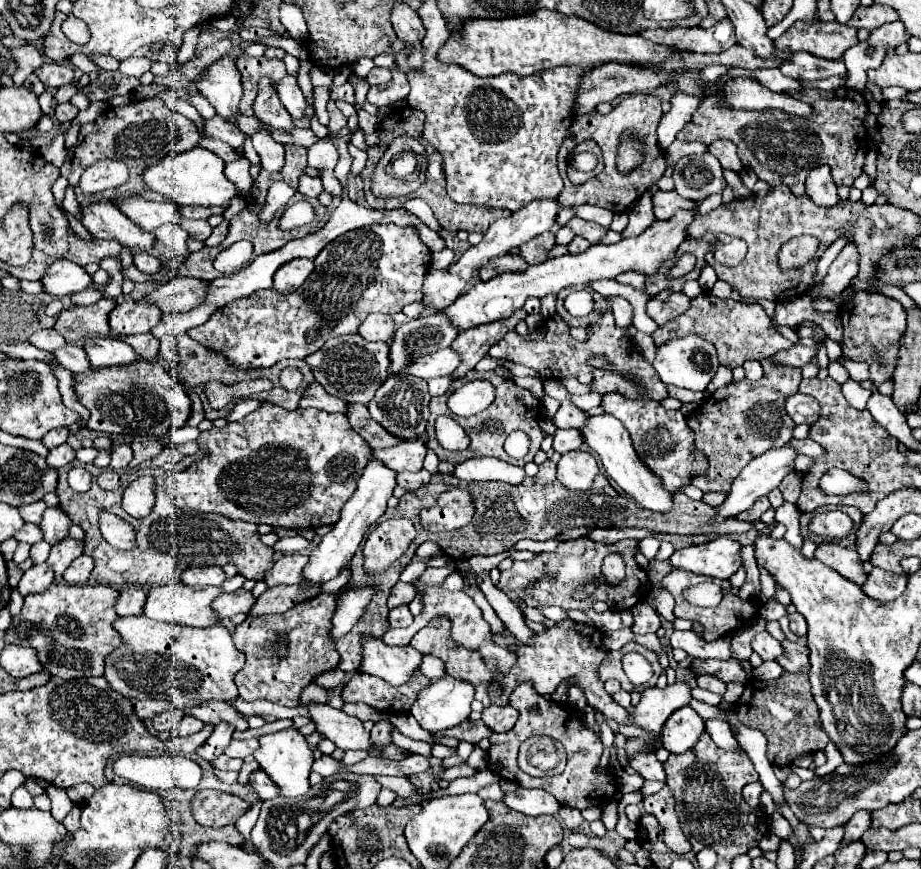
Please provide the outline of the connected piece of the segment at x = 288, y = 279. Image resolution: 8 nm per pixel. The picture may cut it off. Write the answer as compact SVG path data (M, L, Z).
M293 259L293 263L285 263L285 267L281 267L275 273L273 289L283 295L293 293L303 285L303 281L309 277L311 271L313 271L311 259Z

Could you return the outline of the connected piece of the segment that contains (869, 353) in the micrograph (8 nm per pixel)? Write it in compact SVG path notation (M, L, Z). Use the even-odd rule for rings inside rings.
M855 293L851 303L841 311L847 319L843 319L845 339L843 353L855 361L869 363L871 381L881 385L885 379L893 375L897 363L897 343L905 333L905 309L899 301L889 299L877 293Z

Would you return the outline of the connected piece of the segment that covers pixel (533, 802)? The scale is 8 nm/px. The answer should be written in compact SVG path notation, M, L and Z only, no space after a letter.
M519 787L513 793L503 793L503 803L525 815L555 815L561 807L553 795L545 793L545 789L525 787Z

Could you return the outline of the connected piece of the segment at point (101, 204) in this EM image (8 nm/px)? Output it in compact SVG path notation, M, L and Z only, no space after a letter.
M105 199L81 207L81 225L97 239L113 239L133 251L149 249L155 241L153 233L139 229L111 201Z

